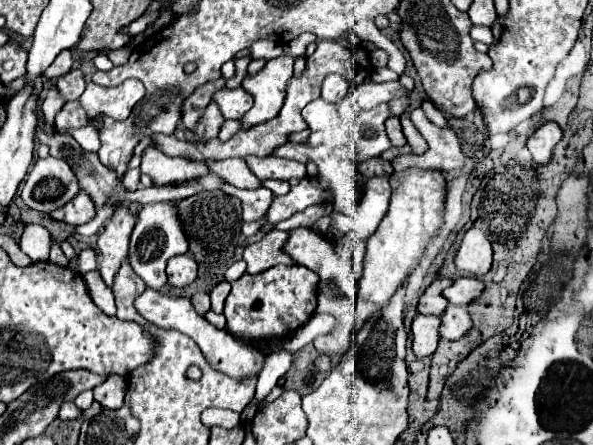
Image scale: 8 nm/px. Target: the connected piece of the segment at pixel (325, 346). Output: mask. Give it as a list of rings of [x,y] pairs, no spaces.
[[[296,227],[296,229],[290,231],[288,241],[284,243],[284,253],[288,253],[294,263],[306,265],[308,269],[312,269],[312,271],[316,271],[320,275],[322,289],[318,293],[318,309],[316,309],[316,313],[330,313],[338,321],[338,325],[336,325],[332,335],[316,337],[314,347],[320,353],[326,353],[326,355],[344,353],[350,347],[352,321],[354,321],[354,303],[356,303],[356,297],[358,297],[358,283],[350,279],[350,267],[344,265],[338,259],[334,247],[324,237],[320,237],[318,233],[314,233],[312,229],[306,229],[306,227]]]

